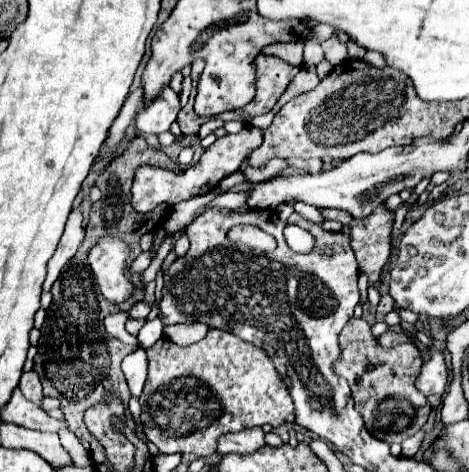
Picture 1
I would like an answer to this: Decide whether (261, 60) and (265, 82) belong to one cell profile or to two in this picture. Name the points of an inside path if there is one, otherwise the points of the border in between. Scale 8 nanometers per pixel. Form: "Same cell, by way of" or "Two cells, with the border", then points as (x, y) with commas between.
Same cell, by way of (266, 72)

